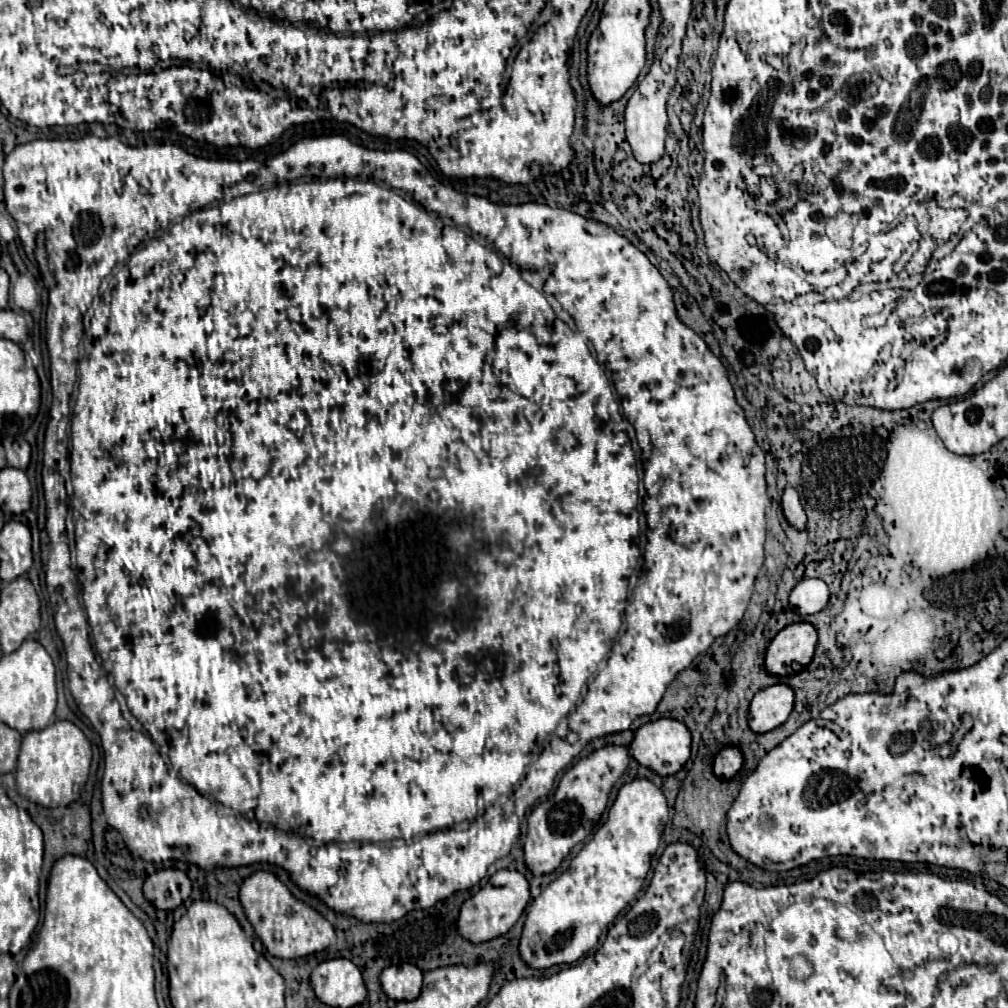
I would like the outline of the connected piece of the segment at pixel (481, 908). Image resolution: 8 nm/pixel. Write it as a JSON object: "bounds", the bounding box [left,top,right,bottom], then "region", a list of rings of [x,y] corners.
{"bounds":[456,871,530,943],"region":[[[498,871],[490,877],[490,883],[484,885],[476,895],[464,901],[460,909],[460,917],[456,921],[456,929],[464,933],[464,939],[472,943],[486,943],[492,941],[512,929],[512,925],[520,919],[526,903],[530,901],[528,881],[518,871]]]}

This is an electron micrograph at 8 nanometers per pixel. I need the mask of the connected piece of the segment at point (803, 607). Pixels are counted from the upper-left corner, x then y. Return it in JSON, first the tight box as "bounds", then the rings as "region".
{"bounds":[790,579,828,615],"region":[[[802,579],[790,591],[790,609],[798,615],[814,615],[828,603],[828,587],[822,579]]]}

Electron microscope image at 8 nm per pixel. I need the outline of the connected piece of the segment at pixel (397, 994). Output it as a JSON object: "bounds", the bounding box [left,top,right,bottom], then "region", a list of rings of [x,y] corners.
{"bounds":[380,965,422,1001],"region":[[[414,965],[386,967],[380,975],[384,993],[394,1001],[414,1001],[420,995],[422,973]]]}

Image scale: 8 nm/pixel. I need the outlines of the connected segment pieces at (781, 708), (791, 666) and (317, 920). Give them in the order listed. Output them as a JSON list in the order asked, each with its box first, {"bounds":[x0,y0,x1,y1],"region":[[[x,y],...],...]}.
[{"bounds":[748,685,794,733],"region":[[[772,685],[758,691],[750,703],[748,725],[754,733],[768,733],[780,727],[794,707],[794,693],[788,685]]]},{"bounds":[766,623,816,677],"region":[[[810,623],[784,627],[768,645],[766,671],[776,677],[788,677],[802,671],[814,655],[816,639],[816,629]]]},{"bounds":[240,871,336,959],"region":[[[256,871],[254,875],[250,875],[240,887],[240,903],[256,937],[262,941],[266,951],[278,959],[306,957],[330,947],[336,941],[332,925],[312,907],[294,899],[272,873]]]}]

